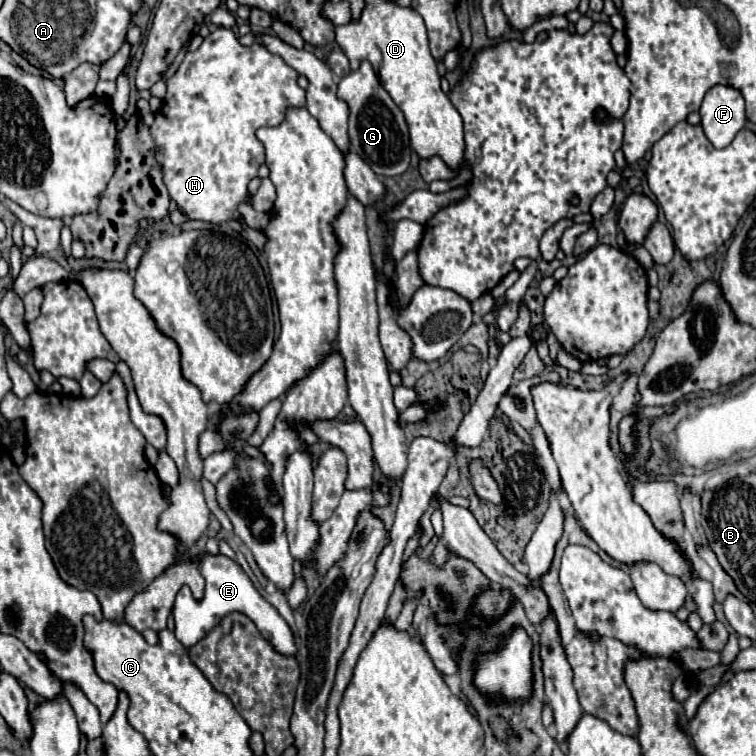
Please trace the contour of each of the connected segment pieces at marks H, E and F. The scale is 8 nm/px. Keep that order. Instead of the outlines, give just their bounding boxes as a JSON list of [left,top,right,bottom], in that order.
[[150,28,306,224],[172,552,296,656],[700,86,746,148]]

